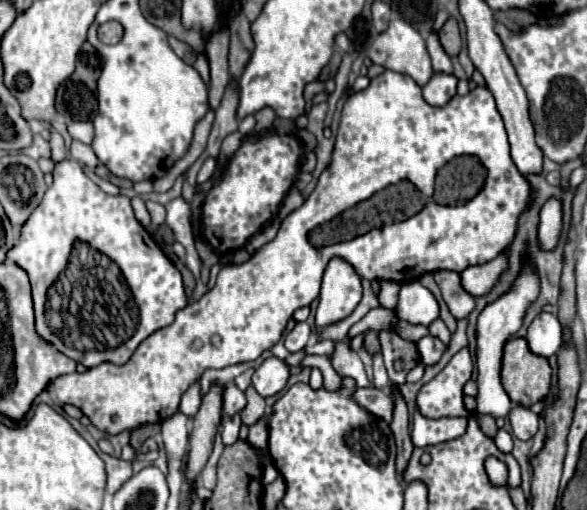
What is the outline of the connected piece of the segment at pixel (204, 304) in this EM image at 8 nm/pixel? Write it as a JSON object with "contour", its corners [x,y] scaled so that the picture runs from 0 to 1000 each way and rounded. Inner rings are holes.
{"contour":[[[658,137],[647,149],[634,153],[624,176],[600,180],[593,188],[583,212],[562,325],[545,341],[542,361],[535,376],[525,384],[525,392],[508,412],[501,412],[491,427],[484,427],[463,475],[446,482],[422,514],[382,522],[371,537],[368,565],[354,569],[337,592],[310,604],[290,639],[279,639],[276,647],[266,647],[262,655],[256,655],[256,663],[249,663],[232,682],[228,698],[215,714],[198,718],[198,714],[177,710],[164,722],[147,725],[143,733],[126,729],[126,733],[99,737],[83,759],[87,780],[102,796],[123,792],[136,800],[167,843],[187,855],[204,851],[211,843],[232,843],[235,835],[245,835],[245,831],[279,827],[283,820],[300,812],[310,773],[344,737],[351,722],[382,722],[382,718],[395,718],[405,710],[429,710],[450,686],[460,686],[480,663],[487,631],[494,627],[501,608],[514,600],[528,600],[542,584],[549,537],[562,506],[583,506],[596,514],[613,545],[668,549],[678,557],[705,553],[716,541],[729,533],[743,533],[743,529],[787,533],[794,522],[825,518],[845,506],[852,494],[859,494],[876,475],[879,455],[882,455],[882,431],[889,416],[903,408],[906,388],[910,388],[910,373],[903,357],[896,353],[896,345],[882,337],[882,329],[876,325],[869,310],[869,282],[862,271],[862,251],[855,247],[855,227],[848,224],[848,212],[831,173],[811,169],[794,188],[773,188],[760,208],[733,208],[719,192],[719,176],[709,173],[709,161],[698,149]],[[739,345],[743,345],[743,361],[746,365],[753,361],[756,369],[753,376],[760,376],[763,406],[739,396]],[[681,349],[698,349],[698,357],[709,361],[709,369],[722,380],[722,392],[726,392],[726,408],[719,408],[712,420],[695,431],[692,431],[695,408],[688,408],[688,396],[671,384],[675,376],[671,365],[661,365],[661,361],[678,357]],[[596,404],[603,408],[596,412],[593,431],[606,439],[617,435],[627,447],[644,447],[644,451],[630,451],[627,459],[610,463],[596,475],[583,475],[583,478],[569,478],[555,486],[535,486],[525,475],[525,455],[535,443],[545,443],[566,431],[569,424],[576,424],[583,412]],[[365,659],[378,667],[371,678],[361,675]]]}

